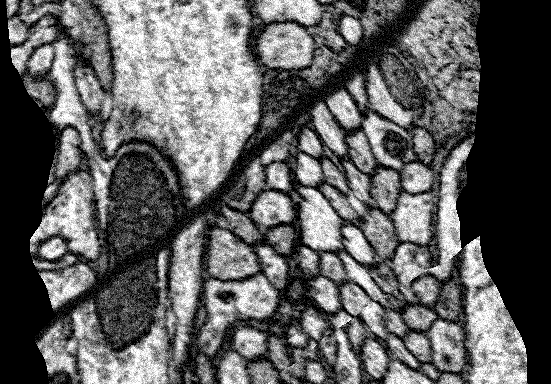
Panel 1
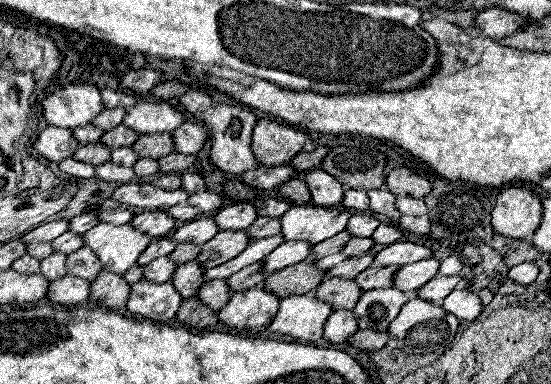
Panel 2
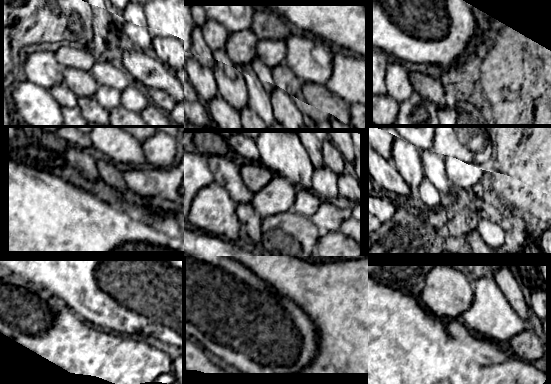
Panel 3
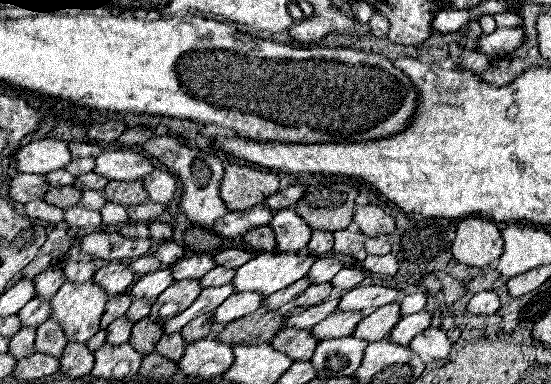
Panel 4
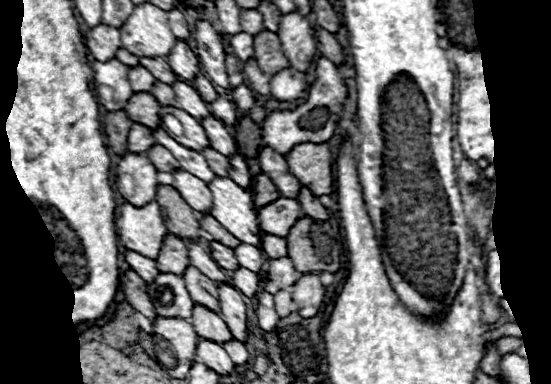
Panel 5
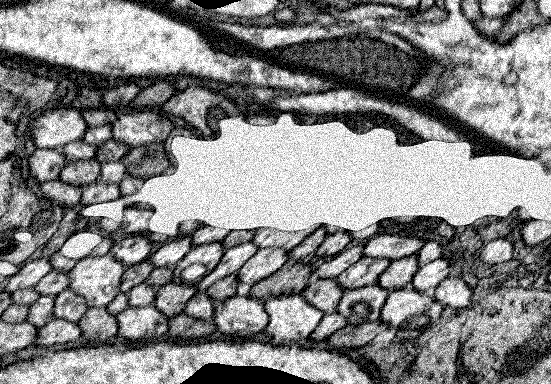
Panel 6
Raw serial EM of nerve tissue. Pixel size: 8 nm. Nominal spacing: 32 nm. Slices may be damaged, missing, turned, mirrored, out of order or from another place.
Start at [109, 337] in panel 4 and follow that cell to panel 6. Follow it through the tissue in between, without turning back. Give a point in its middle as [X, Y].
[144, 295]

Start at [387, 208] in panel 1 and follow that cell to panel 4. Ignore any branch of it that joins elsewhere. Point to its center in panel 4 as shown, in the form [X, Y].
[298, 343]

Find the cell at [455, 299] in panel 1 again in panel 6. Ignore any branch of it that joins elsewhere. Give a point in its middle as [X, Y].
[183, 326]

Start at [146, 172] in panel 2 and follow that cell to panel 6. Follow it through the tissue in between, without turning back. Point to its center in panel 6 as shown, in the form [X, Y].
[132, 186]

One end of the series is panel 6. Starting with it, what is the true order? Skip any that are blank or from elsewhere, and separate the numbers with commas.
6, 5, 4, 3, 2, 1

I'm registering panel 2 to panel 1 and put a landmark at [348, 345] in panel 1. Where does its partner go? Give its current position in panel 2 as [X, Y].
[166, 202]

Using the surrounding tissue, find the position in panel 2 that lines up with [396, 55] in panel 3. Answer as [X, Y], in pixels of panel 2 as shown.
[324, 346]

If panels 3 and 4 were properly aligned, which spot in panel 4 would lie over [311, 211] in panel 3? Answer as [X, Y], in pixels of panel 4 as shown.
[327, 240]

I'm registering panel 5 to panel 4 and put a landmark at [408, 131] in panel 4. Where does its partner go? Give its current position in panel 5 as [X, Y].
[403, 304]

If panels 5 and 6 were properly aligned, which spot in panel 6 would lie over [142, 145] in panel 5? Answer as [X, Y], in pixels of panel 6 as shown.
[206, 307]

